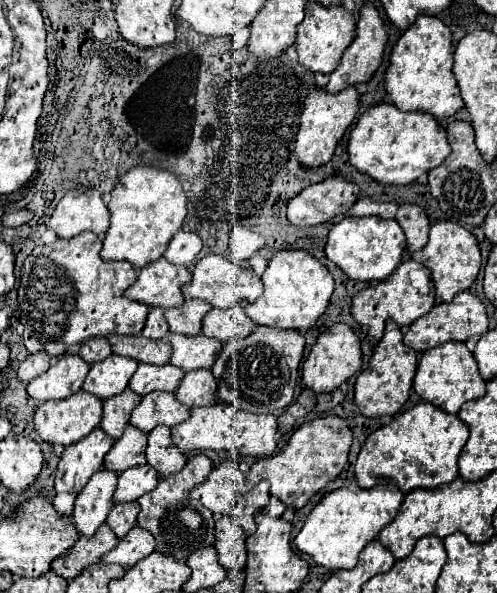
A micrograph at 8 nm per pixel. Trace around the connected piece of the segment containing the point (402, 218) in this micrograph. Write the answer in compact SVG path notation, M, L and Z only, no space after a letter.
M402 205L398 209L396 221L406 235L406 249L410 253L420 251L426 245L428 231L430 231L430 221L426 213L418 205Z

